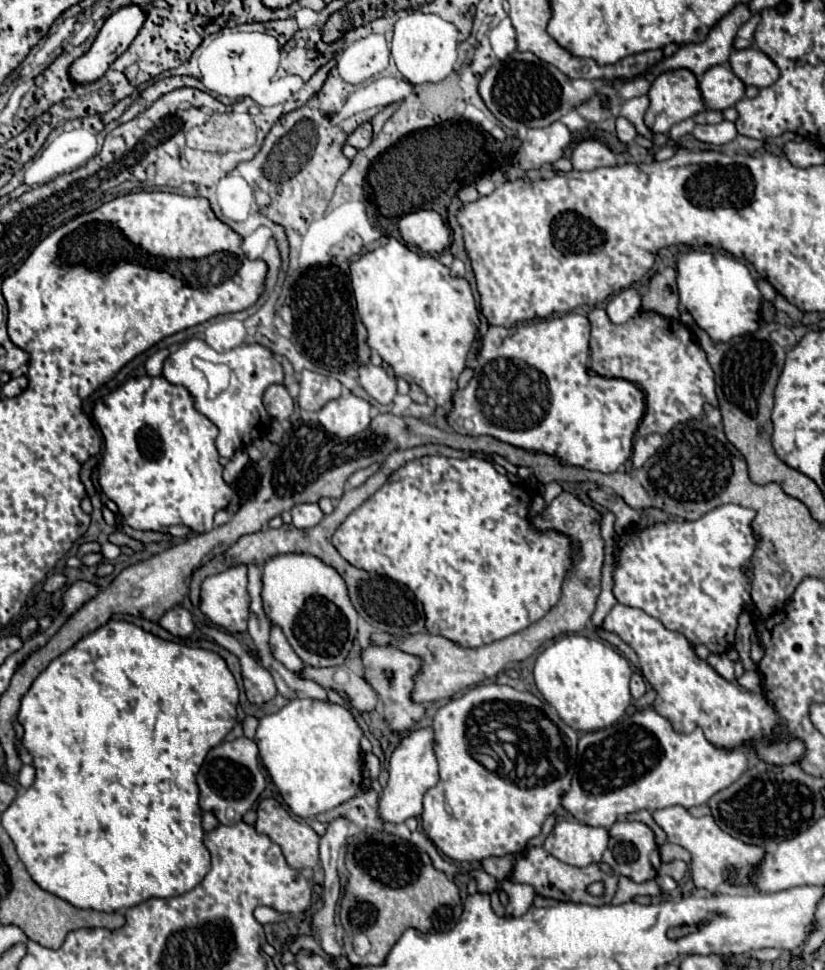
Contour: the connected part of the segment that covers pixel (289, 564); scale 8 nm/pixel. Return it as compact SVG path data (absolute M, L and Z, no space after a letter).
M279 554L263 566L263 606L267 618L281 626L295 654L309 666L339 666L345 662L357 632L357 612L347 596L347 586L339 572L311 554Z

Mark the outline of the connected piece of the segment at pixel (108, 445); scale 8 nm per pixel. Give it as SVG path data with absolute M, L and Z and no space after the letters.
M137 376L95 402L93 420L103 434L103 456L97 466L97 482L109 496L125 522L135 530L157 530L179 524L195 532L209 532L217 510L227 508L234 490L223 480L223 466L215 448L217 426L193 408L193 400L183 386L167 382L163 376Z

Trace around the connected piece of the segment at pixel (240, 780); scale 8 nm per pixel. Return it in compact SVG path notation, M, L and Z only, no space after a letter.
M245 736L233 742L221 742L219 746L211 748L203 762L203 768L197 774L201 810L213 812L221 824L241 822L243 814L255 804L265 788L265 776L261 772L257 756L257 744Z

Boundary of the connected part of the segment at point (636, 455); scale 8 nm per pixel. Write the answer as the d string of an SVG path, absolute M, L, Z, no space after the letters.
M649 434L649 436L637 436L635 438L635 446L633 446L633 468L641 468L645 464L645 460L649 456L653 456L657 452L657 448L661 446L661 436L659 434Z

